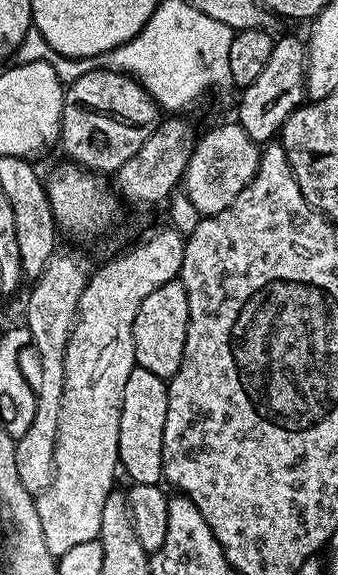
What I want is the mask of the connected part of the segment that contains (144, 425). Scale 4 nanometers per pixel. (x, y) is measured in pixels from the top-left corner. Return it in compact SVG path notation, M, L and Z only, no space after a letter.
M138 365L129 373L125 397L121 401L121 429L119 430L119 467L131 478L132 484L159 485L163 478L163 442L165 441L165 409L169 409L167 383L157 373L141 369Z

